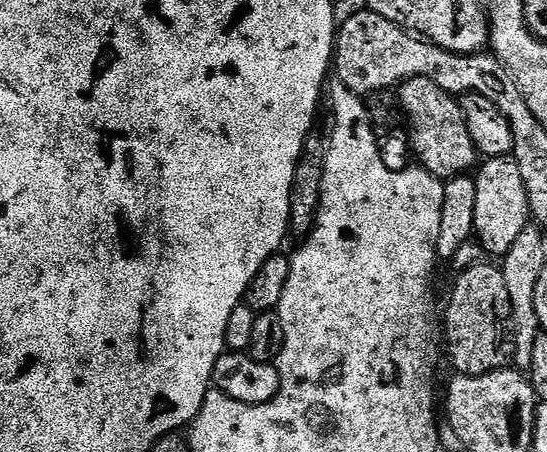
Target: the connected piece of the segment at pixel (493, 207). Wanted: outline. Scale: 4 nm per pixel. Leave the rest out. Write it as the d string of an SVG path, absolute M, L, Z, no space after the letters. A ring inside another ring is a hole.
M505 155L487 157L478 164L473 178L477 189L477 205L473 208L474 238L486 254L488 251L496 257L507 255L509 249L513 249L513 241L517 241L531 219L531 206L525 193L525 181L521 181L519 164Z

